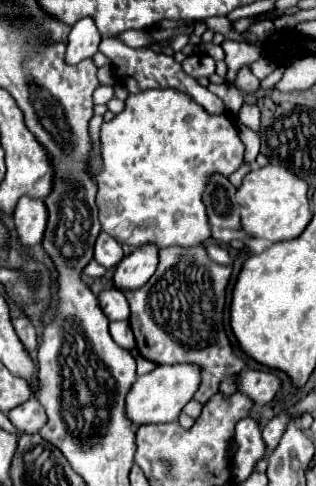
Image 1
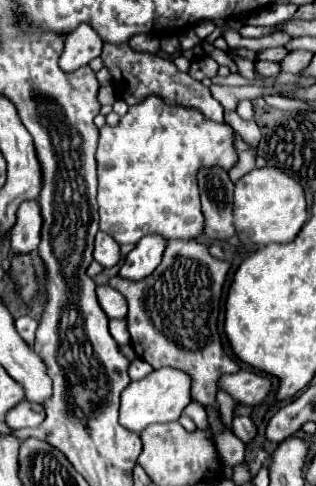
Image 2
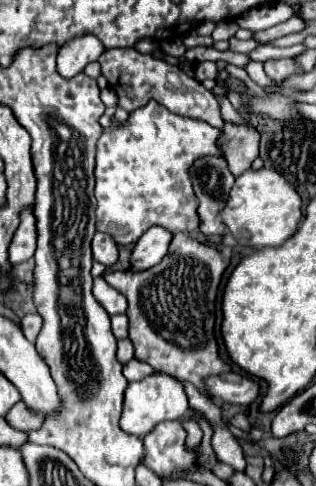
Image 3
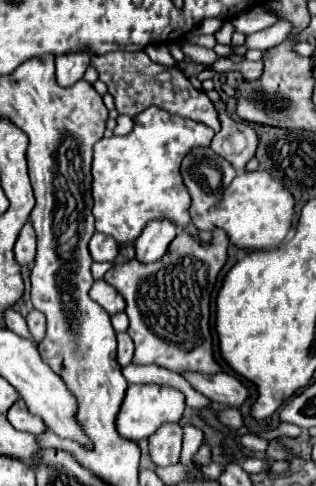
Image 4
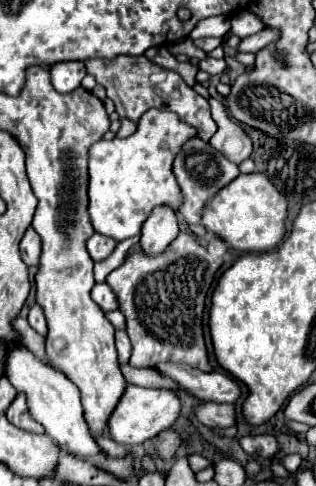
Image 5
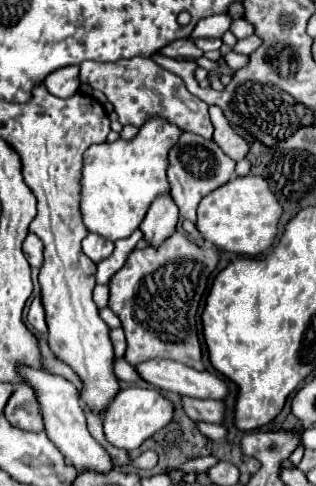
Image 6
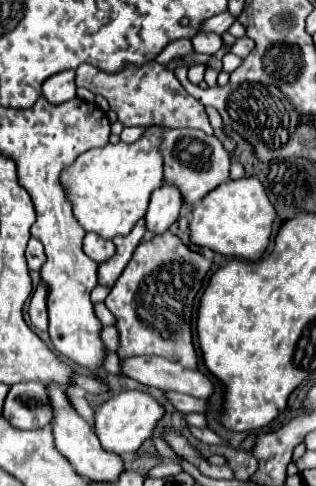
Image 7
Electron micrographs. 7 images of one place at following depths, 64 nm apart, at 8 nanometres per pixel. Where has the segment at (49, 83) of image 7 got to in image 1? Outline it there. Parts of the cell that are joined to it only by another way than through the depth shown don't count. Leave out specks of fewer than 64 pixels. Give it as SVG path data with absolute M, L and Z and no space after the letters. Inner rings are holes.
M84 18L84 20L76 22L70 30L64 60L70 66L74 66L86 58L92 58L98 52L98 44L100 44L98 28L94 26L94 22L90 18Z

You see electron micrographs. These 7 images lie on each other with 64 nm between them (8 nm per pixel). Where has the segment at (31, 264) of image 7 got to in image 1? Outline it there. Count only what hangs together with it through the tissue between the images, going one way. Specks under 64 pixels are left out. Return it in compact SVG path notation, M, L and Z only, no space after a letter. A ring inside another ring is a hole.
M28 196L20 198L14 210L14 224L22 246L40 244L46 230L46 222L48 222L48 214L42 200L34 200Z

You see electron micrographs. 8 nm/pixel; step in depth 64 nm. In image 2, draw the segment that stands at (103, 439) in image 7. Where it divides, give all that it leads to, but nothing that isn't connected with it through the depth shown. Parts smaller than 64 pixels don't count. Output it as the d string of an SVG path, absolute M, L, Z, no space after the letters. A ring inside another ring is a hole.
M160 368L150 372L146 378L138 382L130 382L128 388L122 392L120 424L140 434L150 424L178 420L188 404L190 404L190 378L174 368Z

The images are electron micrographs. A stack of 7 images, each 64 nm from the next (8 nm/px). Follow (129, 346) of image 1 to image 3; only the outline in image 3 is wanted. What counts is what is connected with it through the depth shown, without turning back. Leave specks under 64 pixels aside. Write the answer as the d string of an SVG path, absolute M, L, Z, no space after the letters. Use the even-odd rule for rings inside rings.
M126 314L112 316L112 332L118 340L128 338L128 318L126 318Z

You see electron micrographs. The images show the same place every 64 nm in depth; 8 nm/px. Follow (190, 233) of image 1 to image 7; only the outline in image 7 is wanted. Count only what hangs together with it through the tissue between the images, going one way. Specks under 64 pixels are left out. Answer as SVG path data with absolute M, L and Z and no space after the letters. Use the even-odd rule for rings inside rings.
M150 126L144 136L134 142L134 144L108 144L104 148L94 148L84 152L82 156L76 158L76 162L68 168L64 168L64 172L60 172L60 184L64 188L64 194L68 196L68 202L72 204L72 212L78 220L78 224L86 230L86 232L96 232L108 240L112 240L116 234L128 234L132 230L132 226L144 218L148 202L150 202L150 194L162 186L164 182L164 174L162 174L162 156L158 152L160 148L160 136L162 130Z

